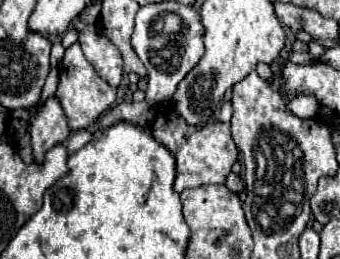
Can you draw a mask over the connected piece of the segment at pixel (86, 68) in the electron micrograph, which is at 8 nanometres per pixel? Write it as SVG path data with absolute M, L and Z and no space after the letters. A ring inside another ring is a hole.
M74 42L66 50L66 54L64 54L64 58L62 58L60 66L58 66L58 72L60 72L60 84L58 84L56 96L62 102L62 108L64 108L66 116L68 116L68 126L72 130L88 128L92 122L96 122L96 118L100 114L104 114L108 108L114 106L114 102L116 102L116 88L108 86L98 76L98 72L94 70L94 66L84 58L82 48L80 48L78 42Z

